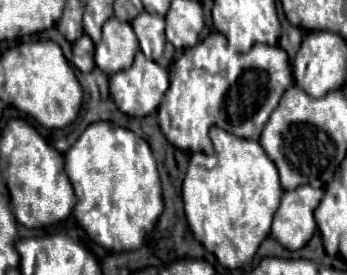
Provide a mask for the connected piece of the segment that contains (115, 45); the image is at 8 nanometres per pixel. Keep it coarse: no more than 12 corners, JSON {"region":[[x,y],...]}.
{"region":[[111,17],[95,65],[105,73],[131,67],[139,49],[129,23]]}

